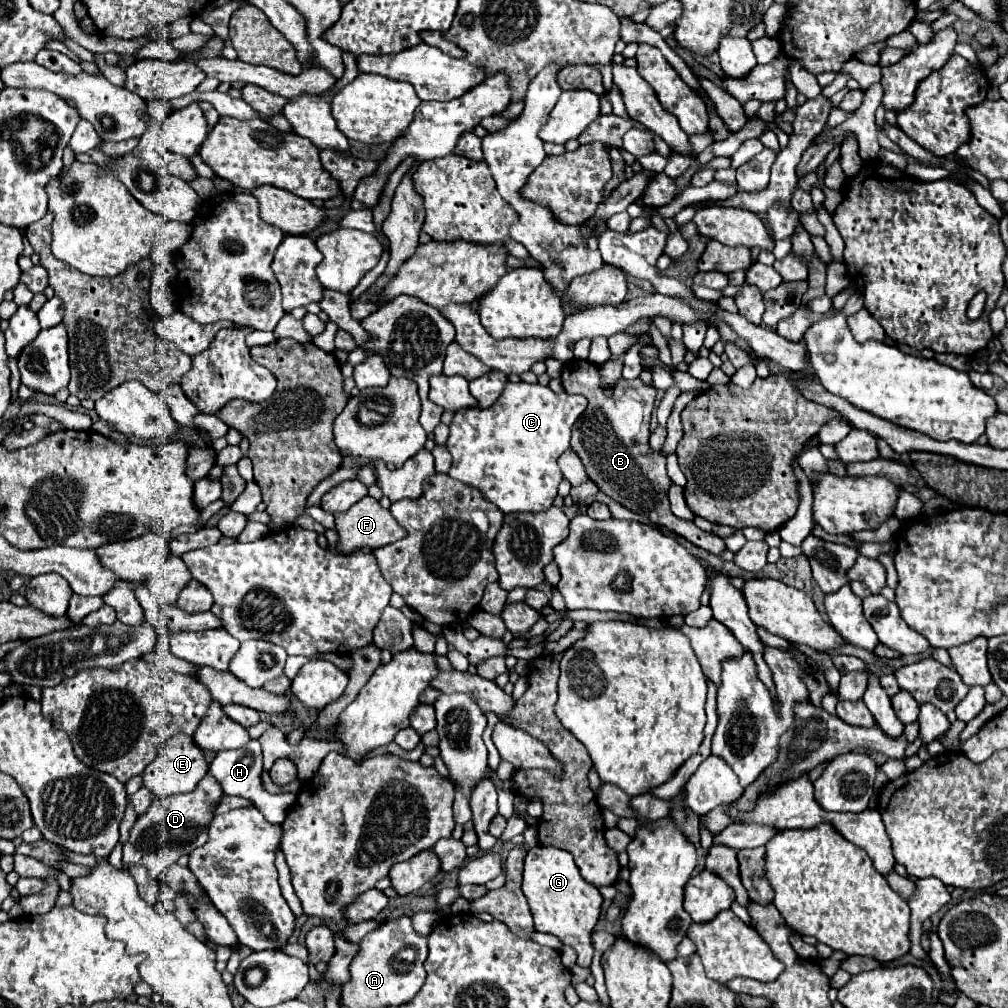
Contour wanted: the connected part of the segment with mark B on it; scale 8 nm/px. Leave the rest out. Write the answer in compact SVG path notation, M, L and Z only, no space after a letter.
M588 360L564 362L560 380L568 394L582 394L588 398L586 412L576 420L572 428L570 448L582 458L590 480L594 480L604 494L608 494L628 510L648 516L654 524L662 524L668 530L684 536L692 544L716 556L722 556L722 552L726 552L726 544L720 536L700 530L694 522L684 522L684 518L676 518L670 510L670 478L666 474L666 458L662 452L652 452L648 446L650 414L654 408L656 388L652 384L644 384L640 378L620 378L612 386L610 394L604 394L600 370Z

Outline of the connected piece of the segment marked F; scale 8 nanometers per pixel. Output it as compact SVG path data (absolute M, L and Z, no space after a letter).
M364 496L350 510L334 514L336 532L340 536L338 548L348 554L356 548L380 548L406 536L406 530L392 518L390 510L382 508L372 496Z

